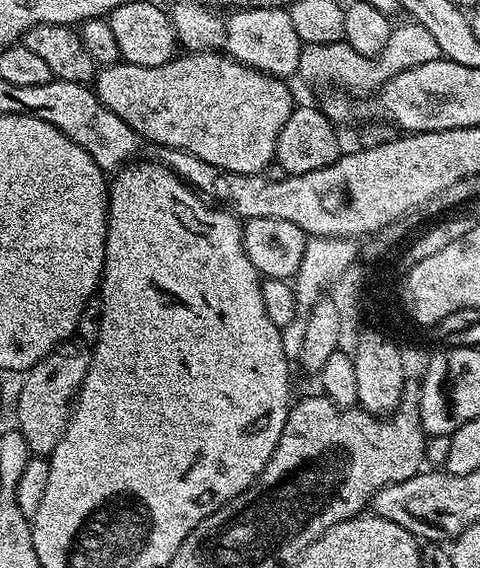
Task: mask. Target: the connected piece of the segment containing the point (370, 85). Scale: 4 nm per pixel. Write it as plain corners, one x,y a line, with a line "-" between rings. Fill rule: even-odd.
415,22
408,24
397,23
390,34
390,42
386,42
386,50
377,56
363,56
358,54
349,44
343,42
335,44
310,44
300,49
299,79
308,84
345,84
347,91
375,93
388,80
399,72
410,67
416,67
428,60
437,59
438,53
434,38
426,30
426,26

